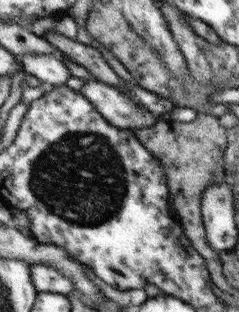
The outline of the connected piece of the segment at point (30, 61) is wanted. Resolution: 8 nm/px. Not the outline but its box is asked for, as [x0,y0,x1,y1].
[19,53,72,87]

